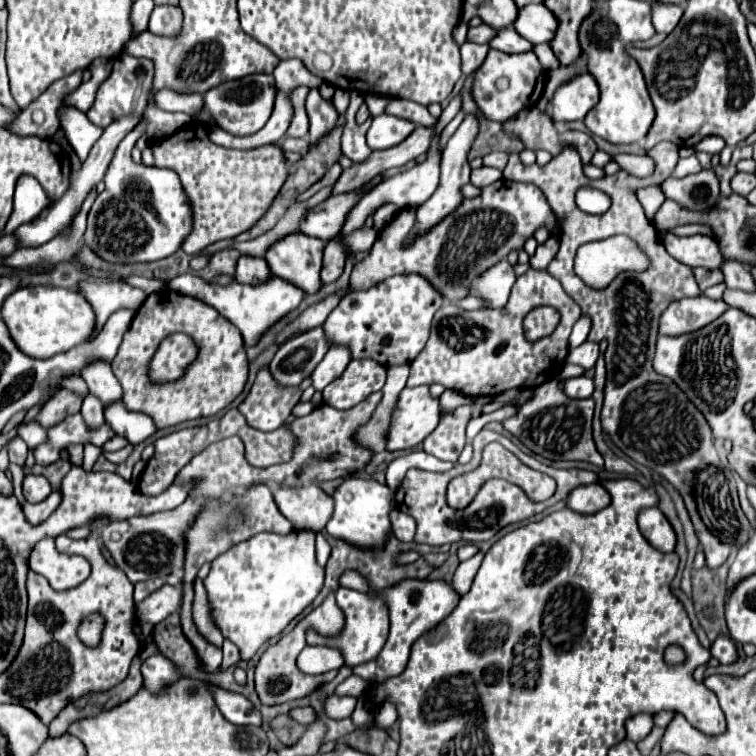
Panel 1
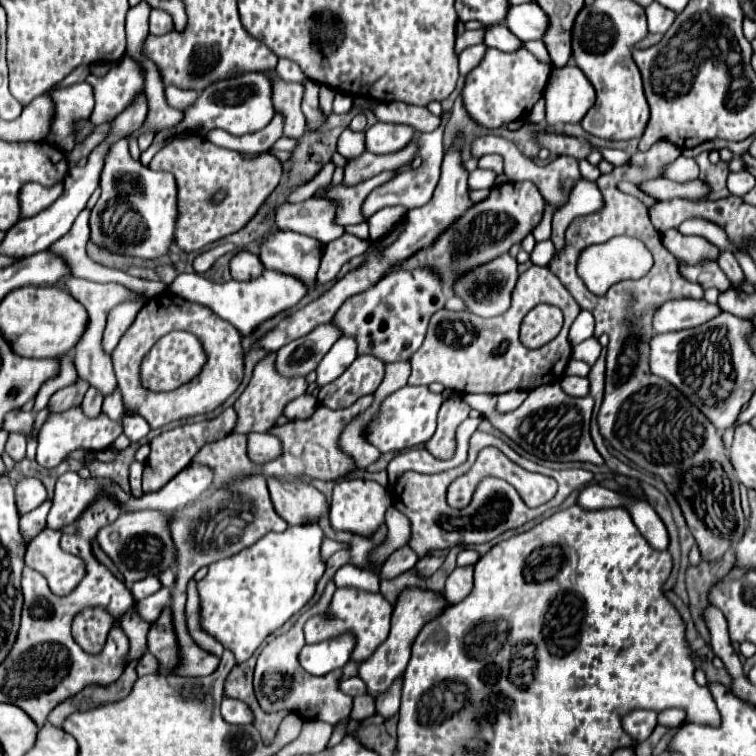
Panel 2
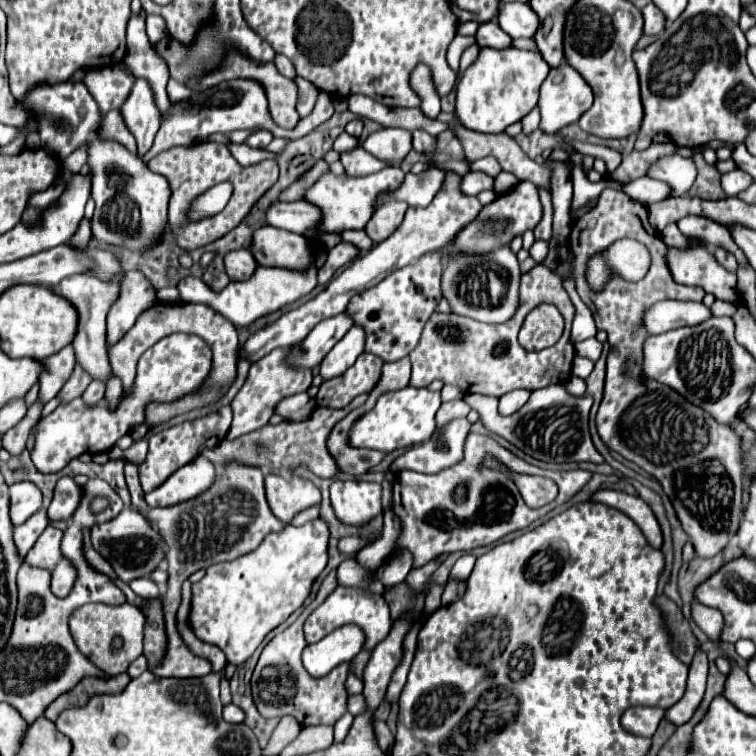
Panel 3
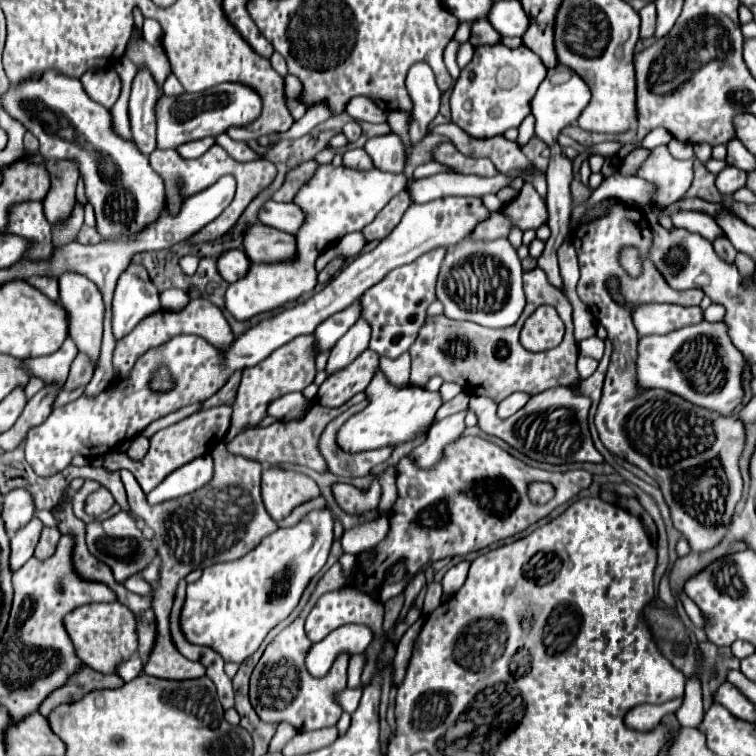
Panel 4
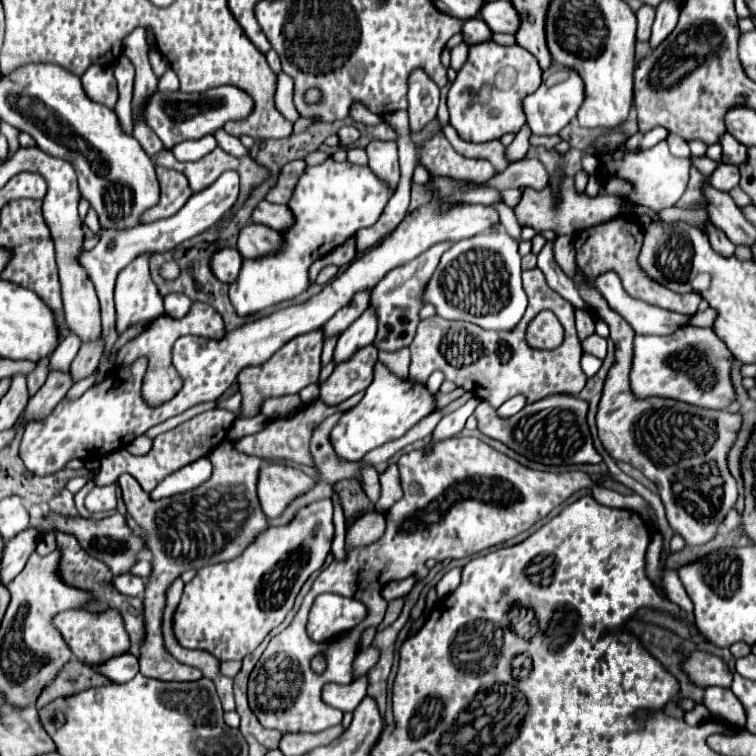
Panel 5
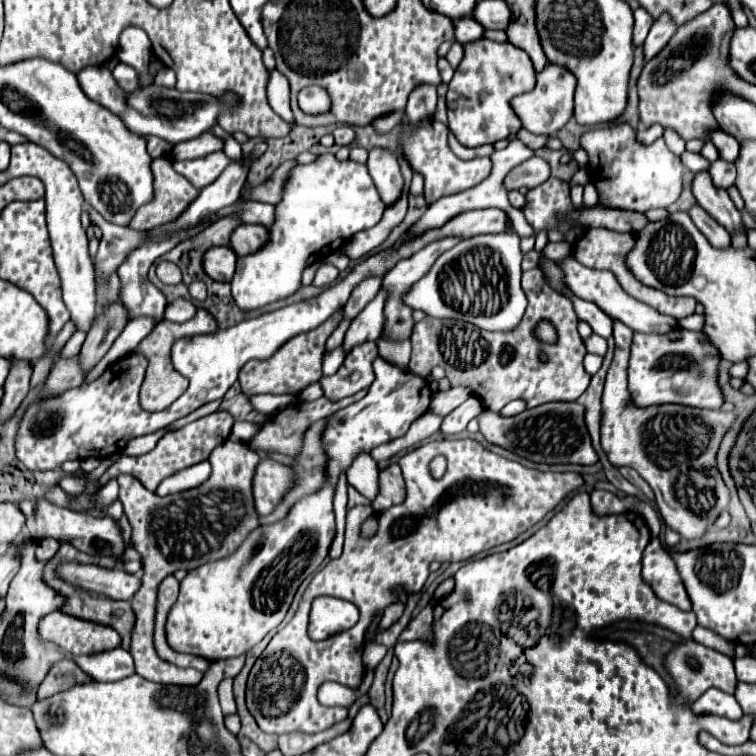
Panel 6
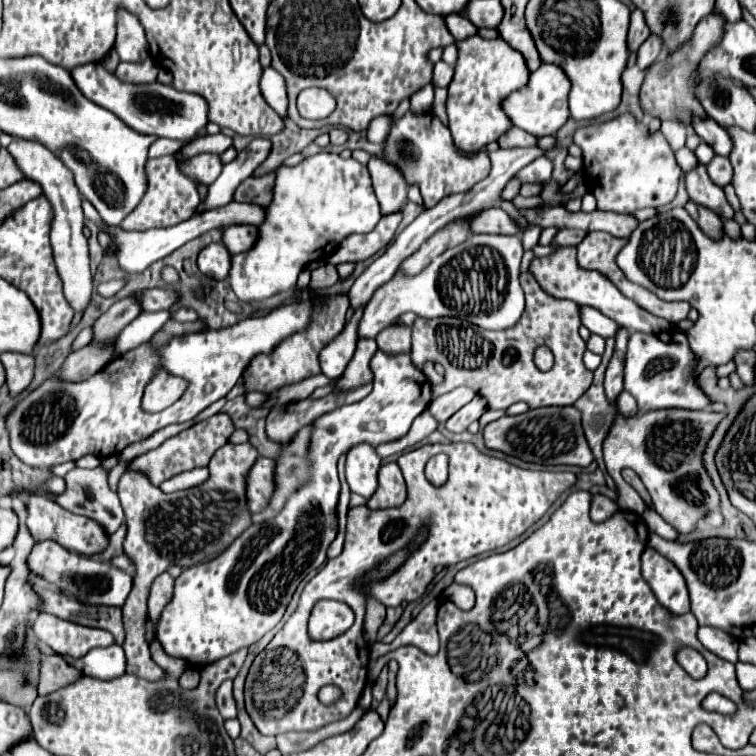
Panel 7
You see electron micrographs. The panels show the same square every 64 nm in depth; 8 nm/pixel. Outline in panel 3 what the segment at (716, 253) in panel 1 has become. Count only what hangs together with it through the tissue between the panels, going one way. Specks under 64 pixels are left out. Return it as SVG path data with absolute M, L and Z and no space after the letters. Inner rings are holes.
M668 224L662 230L662 240L668 246L676 246L676 248L686 248L688 246L688 236L684 236L676 224Z

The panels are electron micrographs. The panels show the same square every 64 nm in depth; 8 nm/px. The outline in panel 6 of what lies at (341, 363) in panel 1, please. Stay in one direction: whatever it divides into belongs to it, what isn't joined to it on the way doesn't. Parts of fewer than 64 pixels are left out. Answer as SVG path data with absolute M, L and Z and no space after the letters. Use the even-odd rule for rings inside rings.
M380 290L372 302L368 302L368 308L352 320L346 336L344 336L344 348L352 350L356 344L362 344L366 340L376 340L382 334L384 326L384 304L388 300L388 290Z

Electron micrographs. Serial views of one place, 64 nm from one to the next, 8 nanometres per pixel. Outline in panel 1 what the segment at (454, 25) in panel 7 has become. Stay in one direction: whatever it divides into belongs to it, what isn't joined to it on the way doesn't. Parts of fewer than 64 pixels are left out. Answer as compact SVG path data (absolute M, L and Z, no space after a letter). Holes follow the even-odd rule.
M512 26L498 30L488 46L494 48L494 50L500 50L500 52L506 52L506 54L516 54L516 52L532 50L532 44L528 40L524 40Z

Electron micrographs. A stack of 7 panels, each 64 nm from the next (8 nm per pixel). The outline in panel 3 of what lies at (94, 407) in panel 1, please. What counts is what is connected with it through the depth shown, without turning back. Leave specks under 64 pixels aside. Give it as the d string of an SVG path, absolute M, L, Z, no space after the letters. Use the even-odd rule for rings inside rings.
M92 380L90 386L84 390L82 398L84 398L88 404L96 404L96 402L100 402L100 400L104 398L104 388L106 388L106 384L102 384L100 380Z

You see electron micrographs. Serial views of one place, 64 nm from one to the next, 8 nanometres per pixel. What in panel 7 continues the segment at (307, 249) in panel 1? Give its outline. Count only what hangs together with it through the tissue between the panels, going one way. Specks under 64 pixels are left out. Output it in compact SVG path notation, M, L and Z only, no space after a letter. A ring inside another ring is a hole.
M228 226L222 232L222 242L230 254L240 254L248 252L254 246L256 236L258 236L256 226Z

